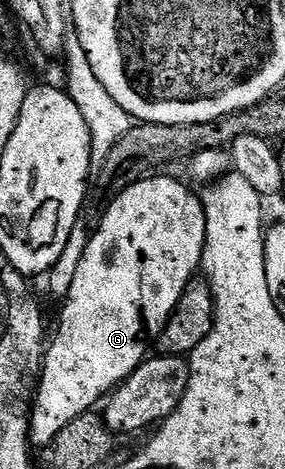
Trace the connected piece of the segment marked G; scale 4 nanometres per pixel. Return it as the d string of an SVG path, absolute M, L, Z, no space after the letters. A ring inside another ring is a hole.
M147 176L118 191L116 200L105 207L102 223L90 235L90 242L76 269L71 291L61 303L62 323L54 343L44 354L42 373L32 399L30 441L35 447L49 447L54 438L76 416L93 411L114 387L126 379L148 357L146 349L162 333L177 308L190 280L199 273L206 247L206 213L202 199L174 178Z

